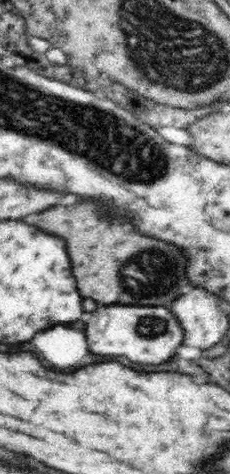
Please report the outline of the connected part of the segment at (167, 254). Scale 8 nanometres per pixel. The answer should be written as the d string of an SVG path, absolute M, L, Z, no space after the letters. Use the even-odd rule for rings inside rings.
M83 200L73 206L55 206L30 220L43 232L65 240L71 258L71 272L83 299L91 298L103 304L171 306L171 302L181 294L181 286L192 285L185 278L187 258L181 250L157 238L141 236L133 224L125 220L101 218L95 202Z

